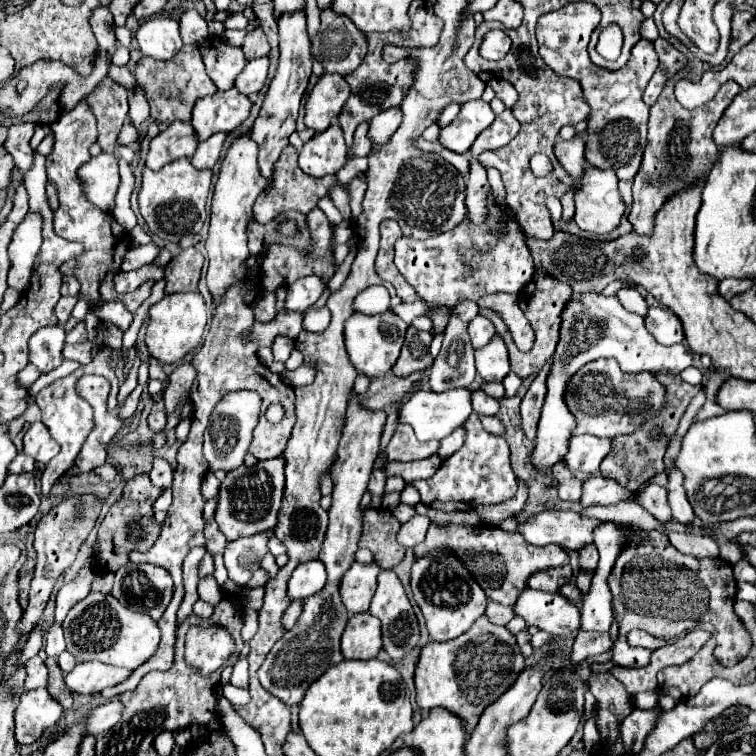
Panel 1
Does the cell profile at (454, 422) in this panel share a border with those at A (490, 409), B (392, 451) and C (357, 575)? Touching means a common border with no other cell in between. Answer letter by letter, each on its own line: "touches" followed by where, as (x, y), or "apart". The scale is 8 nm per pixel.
A: touches (471, 400)
B: touches (415, 433)
C: apart

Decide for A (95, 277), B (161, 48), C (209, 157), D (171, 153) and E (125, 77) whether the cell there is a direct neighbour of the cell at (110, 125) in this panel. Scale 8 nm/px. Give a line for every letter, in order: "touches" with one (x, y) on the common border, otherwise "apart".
A: touches (95, 116)
B: apart
C: apart
D: apart
E: touches (118, 84)

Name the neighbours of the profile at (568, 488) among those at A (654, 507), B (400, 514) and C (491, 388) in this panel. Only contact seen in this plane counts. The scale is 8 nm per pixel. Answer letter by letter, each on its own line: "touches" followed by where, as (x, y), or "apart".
A: apart
B: apart
C: apart

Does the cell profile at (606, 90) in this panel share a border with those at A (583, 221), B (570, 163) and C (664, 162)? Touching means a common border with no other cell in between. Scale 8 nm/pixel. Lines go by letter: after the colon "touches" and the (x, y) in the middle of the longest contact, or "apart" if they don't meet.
A: touches (605, 170)
B: touches (584, 150)
C: touches (646, 145)

